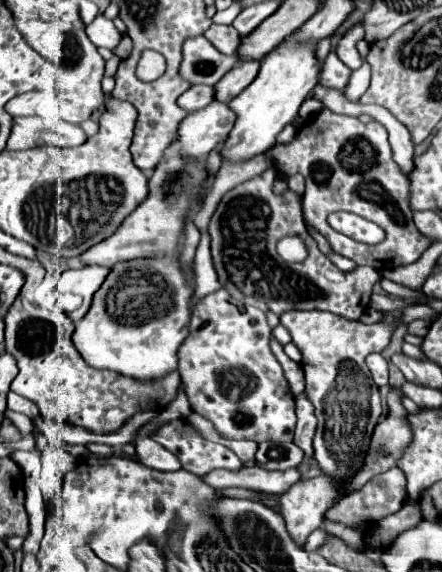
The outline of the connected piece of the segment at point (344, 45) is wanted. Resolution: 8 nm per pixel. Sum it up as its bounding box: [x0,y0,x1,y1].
[335,24,365,70]

